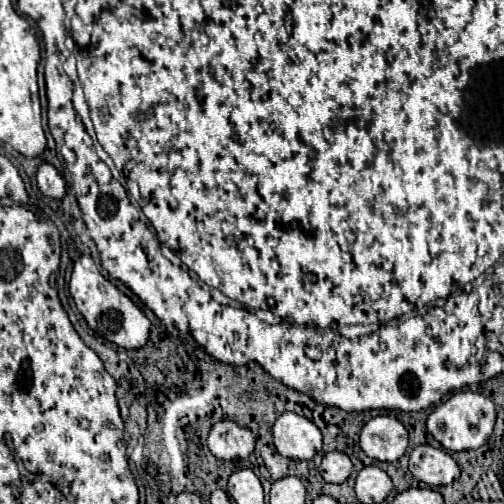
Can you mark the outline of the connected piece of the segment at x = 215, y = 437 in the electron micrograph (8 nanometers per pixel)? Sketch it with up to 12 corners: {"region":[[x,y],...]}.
{"region":[[232,419],[212,425],[208,447],[218,459],[254,451],[250,427]]}

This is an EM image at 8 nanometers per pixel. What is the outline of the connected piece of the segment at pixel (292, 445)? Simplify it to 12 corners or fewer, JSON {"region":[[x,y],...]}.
{"region":[[286,411],[274,423],[284,457],[310,461],[322,433],[310,419]]}

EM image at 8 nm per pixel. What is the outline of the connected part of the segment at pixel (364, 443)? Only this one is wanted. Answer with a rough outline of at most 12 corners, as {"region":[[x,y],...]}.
{"region":[[378,415],[362,427],[368,457],[392,463],[408,447],[398,419]]}

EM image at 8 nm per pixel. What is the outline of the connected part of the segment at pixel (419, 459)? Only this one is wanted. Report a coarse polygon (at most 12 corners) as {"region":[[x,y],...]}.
{"region":[[414,447],[408,469],[432,487],[460,475],[444,449]]}

